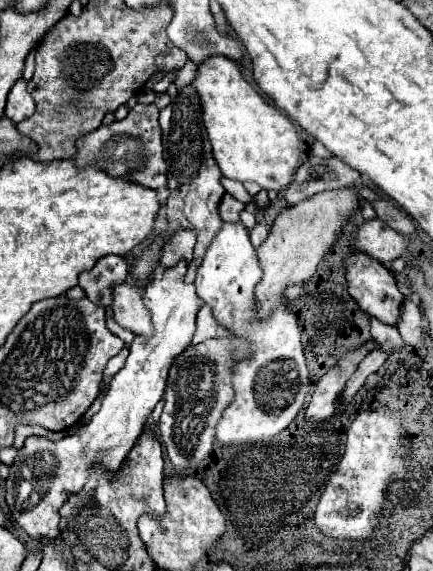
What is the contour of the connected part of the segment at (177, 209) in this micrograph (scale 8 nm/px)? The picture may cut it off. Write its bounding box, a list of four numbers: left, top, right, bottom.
[159,84,225,280]

